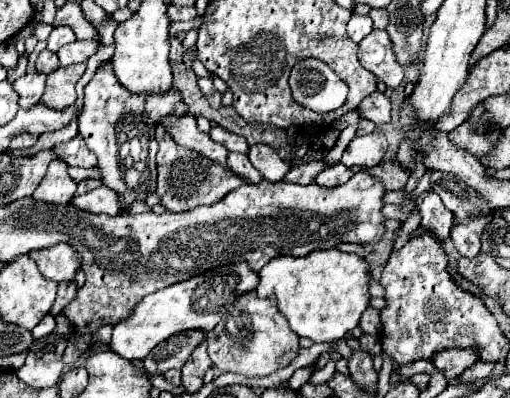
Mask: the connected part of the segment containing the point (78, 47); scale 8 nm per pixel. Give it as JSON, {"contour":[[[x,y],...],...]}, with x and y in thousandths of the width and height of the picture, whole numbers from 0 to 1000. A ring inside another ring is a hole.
{"contour":[[[149,101],[141,111],[129,111],[114,126],[118,166],[137,166],[149,156],[169,156],[180,136],[188,136],[196,121],[192,101]]]}

